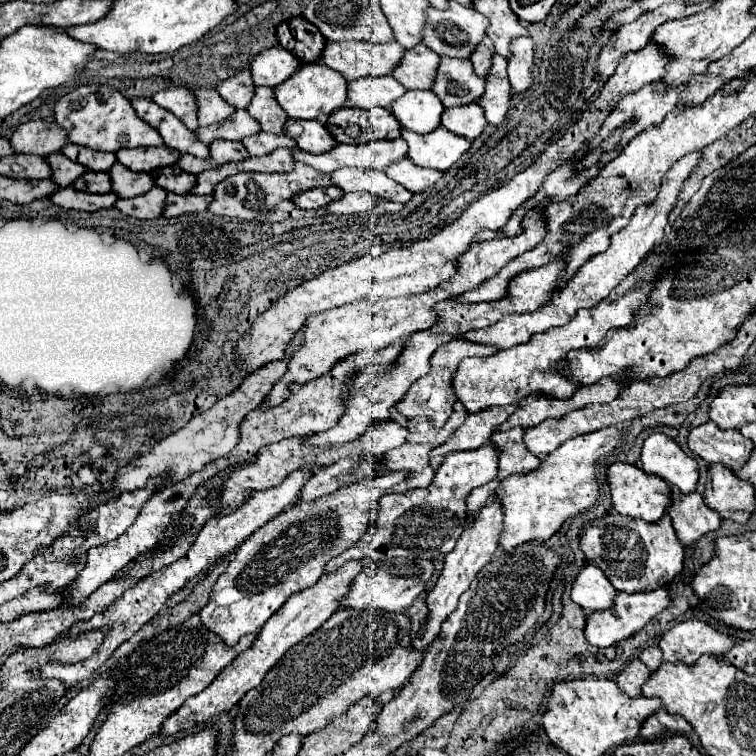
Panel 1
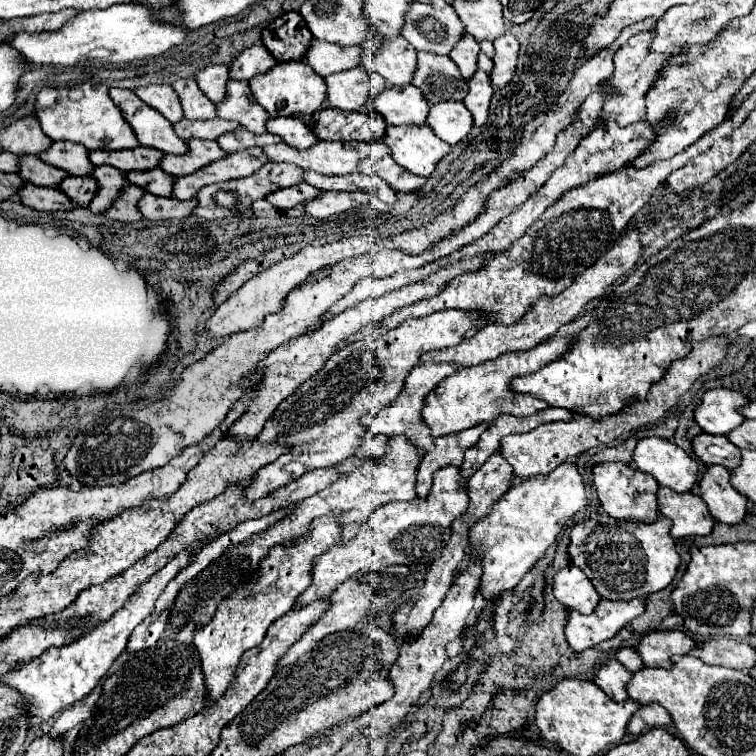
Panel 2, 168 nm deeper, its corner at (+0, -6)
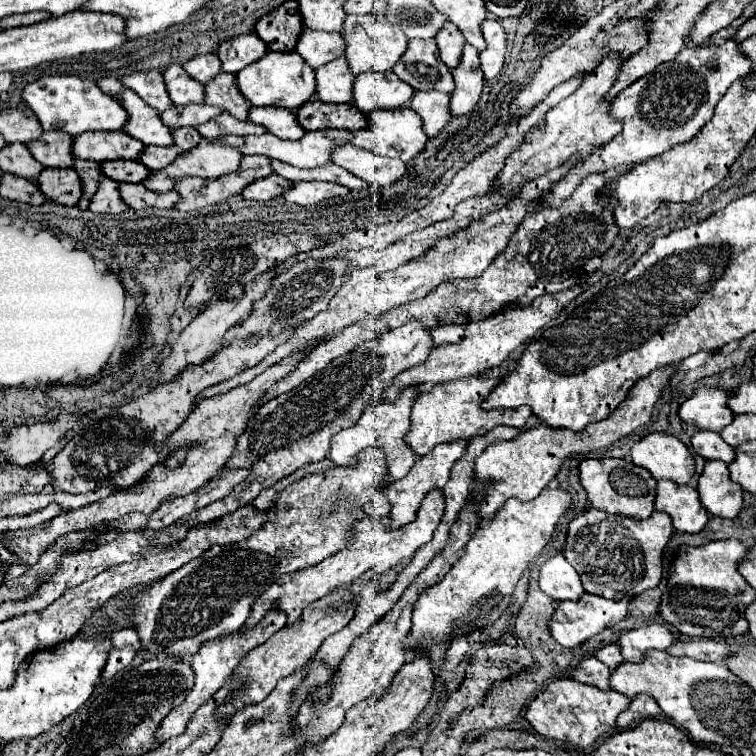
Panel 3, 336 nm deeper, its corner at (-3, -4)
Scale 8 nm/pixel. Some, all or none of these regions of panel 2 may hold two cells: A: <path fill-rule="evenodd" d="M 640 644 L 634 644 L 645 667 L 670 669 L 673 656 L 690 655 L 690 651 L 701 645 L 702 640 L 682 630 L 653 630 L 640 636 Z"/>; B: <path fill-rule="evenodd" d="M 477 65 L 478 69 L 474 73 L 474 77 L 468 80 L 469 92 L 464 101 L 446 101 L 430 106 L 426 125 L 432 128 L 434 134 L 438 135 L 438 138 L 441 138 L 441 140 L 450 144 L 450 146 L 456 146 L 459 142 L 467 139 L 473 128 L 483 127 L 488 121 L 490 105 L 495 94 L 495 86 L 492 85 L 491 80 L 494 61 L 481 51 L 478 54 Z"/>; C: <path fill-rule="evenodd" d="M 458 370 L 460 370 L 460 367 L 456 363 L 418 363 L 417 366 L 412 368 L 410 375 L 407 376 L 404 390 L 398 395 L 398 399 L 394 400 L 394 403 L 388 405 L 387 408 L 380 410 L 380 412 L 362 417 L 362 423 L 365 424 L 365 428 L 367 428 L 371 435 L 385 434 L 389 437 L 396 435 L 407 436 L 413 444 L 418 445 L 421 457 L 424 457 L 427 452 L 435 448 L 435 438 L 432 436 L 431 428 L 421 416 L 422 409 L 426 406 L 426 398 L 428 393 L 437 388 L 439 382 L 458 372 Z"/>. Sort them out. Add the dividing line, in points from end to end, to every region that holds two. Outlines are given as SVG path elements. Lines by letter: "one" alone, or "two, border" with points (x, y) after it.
A: one
B: two, border (464, 101), (463, 104), (470, 113), (475, 126)
C: one

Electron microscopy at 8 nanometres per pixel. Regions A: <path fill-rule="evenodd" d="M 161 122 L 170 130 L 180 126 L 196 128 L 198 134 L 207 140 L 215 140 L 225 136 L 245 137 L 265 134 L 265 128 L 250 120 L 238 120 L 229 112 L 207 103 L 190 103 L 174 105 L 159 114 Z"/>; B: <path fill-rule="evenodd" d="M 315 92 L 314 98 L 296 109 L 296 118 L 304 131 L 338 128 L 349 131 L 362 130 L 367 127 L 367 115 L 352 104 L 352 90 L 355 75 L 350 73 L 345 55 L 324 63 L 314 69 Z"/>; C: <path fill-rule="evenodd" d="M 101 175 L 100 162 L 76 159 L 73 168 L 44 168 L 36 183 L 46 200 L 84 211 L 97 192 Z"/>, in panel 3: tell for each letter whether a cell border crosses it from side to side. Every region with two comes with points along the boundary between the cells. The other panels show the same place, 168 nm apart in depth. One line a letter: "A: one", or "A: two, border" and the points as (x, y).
A: two, border (223, 111), (202, 122), (197, 128)
B: two, border (314, 98), (325, 102), (351, 103)
C: two, border (74, 168), (81, 186), (81, 192), (76, 205)

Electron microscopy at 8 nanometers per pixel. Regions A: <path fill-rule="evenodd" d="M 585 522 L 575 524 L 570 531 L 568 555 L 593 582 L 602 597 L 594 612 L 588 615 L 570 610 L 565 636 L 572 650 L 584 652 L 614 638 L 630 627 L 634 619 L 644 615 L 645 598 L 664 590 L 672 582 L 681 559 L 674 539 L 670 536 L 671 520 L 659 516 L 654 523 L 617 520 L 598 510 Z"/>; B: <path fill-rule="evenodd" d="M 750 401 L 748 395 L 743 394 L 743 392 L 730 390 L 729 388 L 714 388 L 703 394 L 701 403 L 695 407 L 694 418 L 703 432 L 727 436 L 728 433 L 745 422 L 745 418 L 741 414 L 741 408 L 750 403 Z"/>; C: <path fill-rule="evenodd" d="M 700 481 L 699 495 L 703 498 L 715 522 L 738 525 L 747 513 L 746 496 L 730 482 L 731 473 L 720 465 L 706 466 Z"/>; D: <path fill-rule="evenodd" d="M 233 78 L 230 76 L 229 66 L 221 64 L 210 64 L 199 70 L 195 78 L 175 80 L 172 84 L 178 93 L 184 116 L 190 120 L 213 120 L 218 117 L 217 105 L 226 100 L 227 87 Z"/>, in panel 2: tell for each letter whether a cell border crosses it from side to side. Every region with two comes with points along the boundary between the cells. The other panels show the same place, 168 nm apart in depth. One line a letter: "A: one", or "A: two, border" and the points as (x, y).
A: two, border (602, 599), (628, 600), (634, 597), (644, 599)
B: one
C: one
D: two, border (195, 78), (199, 89), (216, 105)

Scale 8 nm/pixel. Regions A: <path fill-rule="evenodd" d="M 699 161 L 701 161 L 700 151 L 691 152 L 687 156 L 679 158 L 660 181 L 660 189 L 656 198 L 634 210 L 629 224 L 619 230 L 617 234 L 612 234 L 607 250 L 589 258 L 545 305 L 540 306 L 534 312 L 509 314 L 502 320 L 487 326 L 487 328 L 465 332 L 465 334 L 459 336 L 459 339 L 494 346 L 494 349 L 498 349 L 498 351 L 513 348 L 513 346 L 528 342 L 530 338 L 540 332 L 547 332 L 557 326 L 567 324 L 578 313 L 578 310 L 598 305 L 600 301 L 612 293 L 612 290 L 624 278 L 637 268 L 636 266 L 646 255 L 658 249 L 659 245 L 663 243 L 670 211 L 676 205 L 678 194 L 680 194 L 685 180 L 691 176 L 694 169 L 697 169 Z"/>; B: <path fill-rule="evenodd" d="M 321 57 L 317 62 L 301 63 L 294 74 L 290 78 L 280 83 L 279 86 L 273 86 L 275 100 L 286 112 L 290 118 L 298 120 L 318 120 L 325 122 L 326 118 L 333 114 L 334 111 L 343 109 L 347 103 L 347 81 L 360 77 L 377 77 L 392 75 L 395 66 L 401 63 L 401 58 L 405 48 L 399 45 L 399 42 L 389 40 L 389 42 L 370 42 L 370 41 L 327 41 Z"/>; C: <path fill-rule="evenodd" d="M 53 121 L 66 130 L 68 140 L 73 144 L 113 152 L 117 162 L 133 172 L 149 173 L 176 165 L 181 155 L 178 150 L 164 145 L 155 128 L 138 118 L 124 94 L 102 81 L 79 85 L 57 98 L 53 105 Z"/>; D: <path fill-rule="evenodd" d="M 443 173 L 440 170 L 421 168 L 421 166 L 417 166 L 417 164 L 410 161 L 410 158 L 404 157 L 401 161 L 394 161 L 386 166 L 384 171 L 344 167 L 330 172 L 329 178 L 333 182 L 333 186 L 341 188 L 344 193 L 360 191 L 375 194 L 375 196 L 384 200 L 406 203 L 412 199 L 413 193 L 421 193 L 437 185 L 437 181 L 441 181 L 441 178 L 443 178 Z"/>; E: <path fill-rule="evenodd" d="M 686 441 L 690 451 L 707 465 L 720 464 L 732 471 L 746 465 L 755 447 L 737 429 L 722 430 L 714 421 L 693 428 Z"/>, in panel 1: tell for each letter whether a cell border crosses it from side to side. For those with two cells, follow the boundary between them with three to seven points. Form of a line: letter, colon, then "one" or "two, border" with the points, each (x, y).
A: one
B: two, border (318, 62), (334, 69), (347, 80)
C: two, border (163, 145), (125, 147), (114, 152)
D: two, border (382, 171), (398, 183), (413, 192)
E: one

